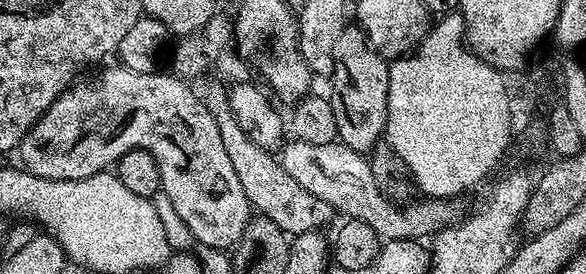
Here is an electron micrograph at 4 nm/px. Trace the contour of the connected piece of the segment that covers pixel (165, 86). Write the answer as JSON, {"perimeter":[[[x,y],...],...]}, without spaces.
{"perimeter":[[[116,66],[117,68],[105,68],[102,70],[98,76],[93,76],[90,80],[85,80],[86,78],[78,79],[76,82],[69,85],[68,90],[63,93],[59,98],[55,98],[55,102],[51,102],[51,106],[45,111],[42,116],[35,122],[35,126],[31,126],[31,130],[29,133],[21,139],[21,146],[19,149],[19,155],[21,155],[20,163],[23,165],[23,168],[31,173],[31,175],[37,175],[39,178],[43,179],[81,179],[88,178],[91,175],[99,174],[100,172],[104,172],[106,170],[112,169],[114,165],[116,165],[117,161],[123,158],[123,154],[127,154],[128,152],[134,152],[135,150],[143,150],[147,154],[151,154],[151,158],[155,158],[155,162],[159,166],[159,178],[161,179],[161,192],[163,196],[166,196],[169,199],[169,204],[173,207],[173,212],[178,216],[179,219],[185,223],[185,228],[190,232],[191,235],[194,236],[195,239],[198,240],[201,244],[206,244],[209,248],[227,248],[227,250],[232,249],[242,240],[242,236],[245,235],[245,228],[250,224],[251,219],[251,205],[249,199],[247,198],[247,194],[243,194],[243,186],[239,186],[239,177],[236,176],[235,170],[231,166],[231,162],[227,159],[227,149],[223,146],[223,137],[219,135],[219,126],[215,126],[215,118],[211,118],[211,114],[207,110],[207,106],[205,105],[204,99],[200,95],[197,96],[192,92],[191,89],[188,88],[190,86],[184,79],[181,79],[180,76],[174,74],[167,74],[164,76],[164,71],[158,70],[156,72],[136,72],[135,70],[131,70],[130,68],[126,68],[124,66]]]}

